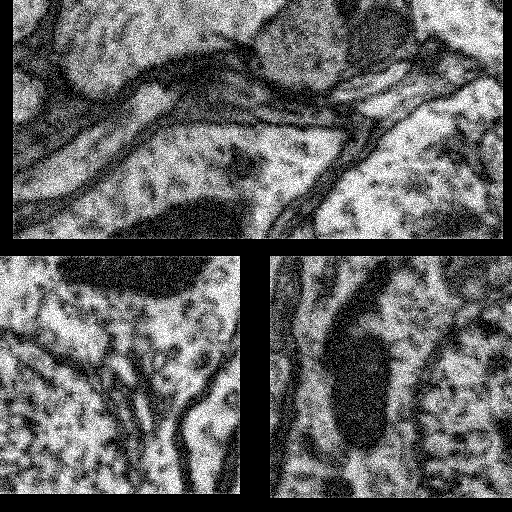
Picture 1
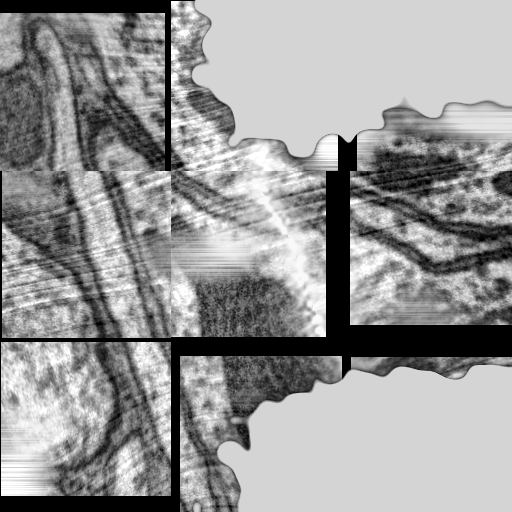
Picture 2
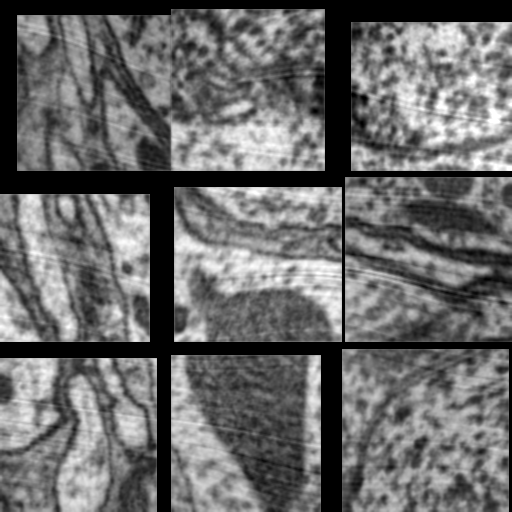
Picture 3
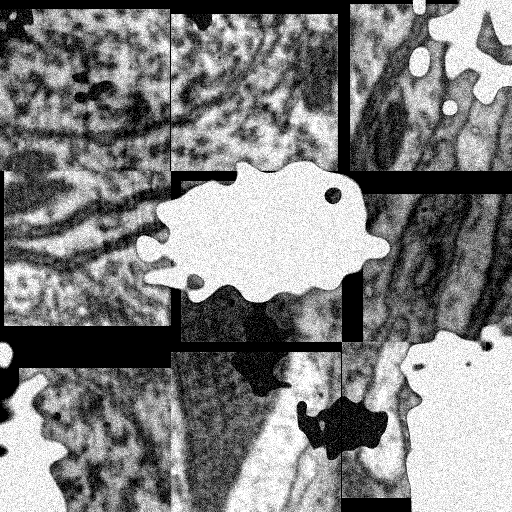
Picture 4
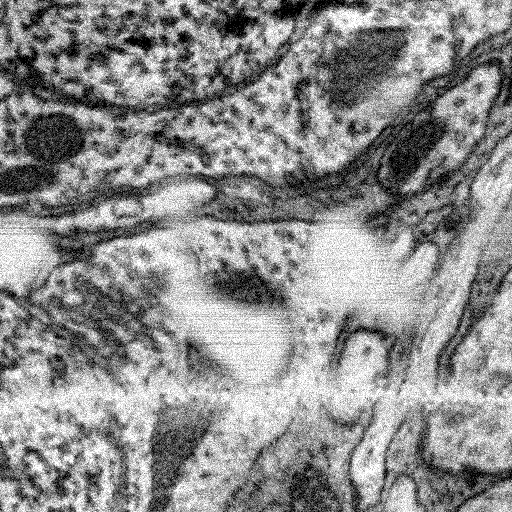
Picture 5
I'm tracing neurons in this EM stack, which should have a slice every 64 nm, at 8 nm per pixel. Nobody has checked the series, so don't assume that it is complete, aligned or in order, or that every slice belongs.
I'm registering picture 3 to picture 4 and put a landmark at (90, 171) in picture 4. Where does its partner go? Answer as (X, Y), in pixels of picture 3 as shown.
(404, 198)

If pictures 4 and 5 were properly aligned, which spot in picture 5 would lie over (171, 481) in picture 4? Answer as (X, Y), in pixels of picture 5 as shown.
(136, 446)

